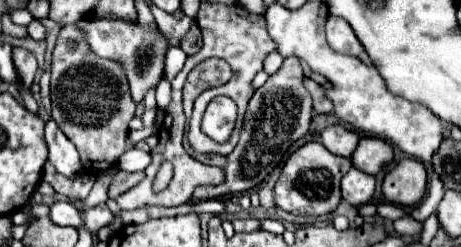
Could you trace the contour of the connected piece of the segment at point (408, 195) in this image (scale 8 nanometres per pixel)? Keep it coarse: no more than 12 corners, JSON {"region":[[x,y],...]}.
{"region":[[404,158],[386,174],[392,204],[416,206],[426,194],[424,164]]}

